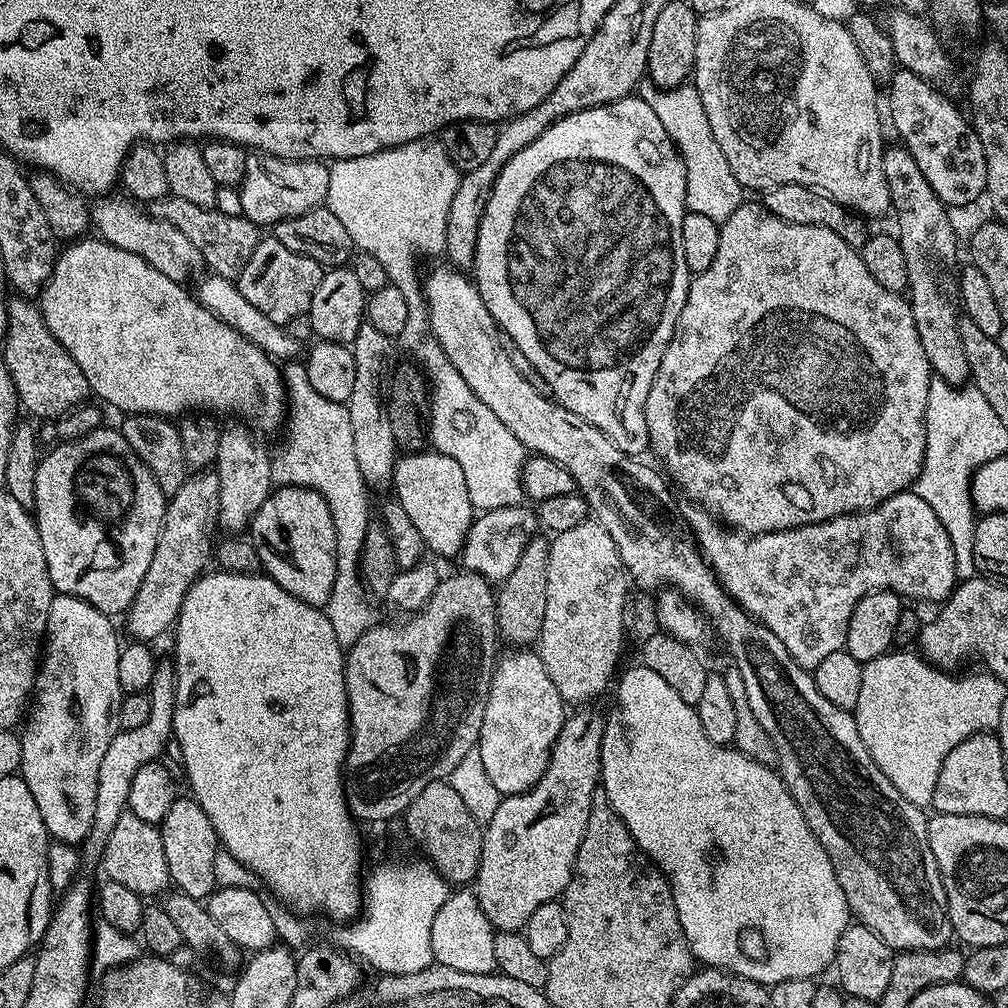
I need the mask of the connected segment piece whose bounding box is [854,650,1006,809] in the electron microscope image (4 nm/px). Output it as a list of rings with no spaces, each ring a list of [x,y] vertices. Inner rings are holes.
[[[892,650],[864,664],[862,686],[854,715],[858,734],[862,734],[862,742],[866,750],[870,750],[870,758],[874,758],[878,770],[882,770],[882,774],[886,774],[886,778],[894,782],[898,794],[902,794],[906,802],[914,802],[914,806],[927,809],[932,803],[932,795],[936,789],[938,774],[942,770],[942,762],[946,762],[946,754],[950,754],[950,750],[954,750],[958,742],[974,734],[999,729],[1002,702],[1006,699],[1006,684],[987,670],[956,677],[956,674],[949,674],[929,664],[923,655],[913,652]]]

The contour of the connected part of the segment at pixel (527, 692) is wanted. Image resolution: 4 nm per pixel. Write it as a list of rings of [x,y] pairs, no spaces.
[[[508,650],[499,657],[492,674],[492,685],[486,702],[486,714],[482,718],[479,749],[486,775],[500,791],[501,797],[513,796],[533,788],[542,778],[552,753],[552,744],[558,738],[566,719],[566,701],[558,694],[558,686],[546,674],[539,651]]]

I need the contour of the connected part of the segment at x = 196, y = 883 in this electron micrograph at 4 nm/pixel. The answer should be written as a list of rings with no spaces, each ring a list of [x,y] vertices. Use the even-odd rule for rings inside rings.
[[[181,795],[174,806],[170,806],[166,818],[158,827],[162,850],[166,850],[166,866],[170,870],[171,883],[190,898],[207,901],[218,888],[214,880],[214,856],[218,841],[210,818],[206,818],[206,810],[202,810],[191,795]]]

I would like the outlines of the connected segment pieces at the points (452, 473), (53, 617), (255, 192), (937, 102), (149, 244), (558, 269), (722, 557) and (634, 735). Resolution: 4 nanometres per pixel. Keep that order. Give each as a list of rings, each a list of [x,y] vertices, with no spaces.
[[[421,450],[401,455],[392,471],[391,487],[396,487],[395,499],[399,500],[402,510],[418,526],[418,534],[422,534],[425,549],[436,556],[459,557],[464,550],[464,543],[474,519],[474,509],[470,502],[470,490],[466,490],[466,474],[462,474],[462,466],[454,462],[446,454],[435,450]]]
[[[53,595],[42,659],[36,673],[34,703],[27,713],[24,732],[19,733],[22,758],[18,775],[30,786],[30,794],[34,794],[34,802],[38,802],[38,814],[42,814],[42,822],[46,822],[49,837],[62,844],[76,846],[88,839],[94,822],[94,802],[98,798],[98,766],[102,766],[106,746],[110,746],[118,731],[122,699],[118,658],[122,641],[116,637],[112,624],[115,624],[113,617],[82,598]]]
[[[267,152],[249,155],[246,174],[238,186],[243,216],[254,225],[271,226],[321,207],[330,190],[328,169],[327,163],[318,160],[287,160],[281,156],[269,156]]]
[[[897,70],[892,73],[892,79],[887,81],[888,108],[892,111],[892,124],[896,127],[899,139],[909,154],[918,162],[918,170],[926,174],[926,182],[934,190],[934,194],[949,209],[955,210],[963,204],[972,204],[985,195],[986,158],[982,154],[982,142],[978,142],[978,134],[972,127],[969,117],[956,109],[957,101],[951,96],[945,96],[934,85],[918,78],[918,74]]]
[[[100,194],[91,201],[92,210],[91,227],[97,228],[99,239],[107,244],[118,246],[122,250],[130,250],[130,254],[138,254],[154,270],[162,270],[166,278],[174,278],[181,282],[188,282],[188,279],[202,268],[202,257],[198,246],[182,230],[170,226],[170,222],[162,222],[158,218],[149,216],[147,211],[138,209],[137,201],[127,194]]]
[[[633,94],[613,104],[603,104],[570,114],[558,123],[551,124],[541,136],[530,142],[530,146],[514,153],[492,183],[492,193],[486,202],[486,210],[478,230],[474,283],[497,328],[514,342],[514,346],[518,346],[518,350],[522,350],[522,354],[526,354],[526,362],[530,362],[530,366],[534,366],[536,373],[544,379],[547,391],[556,403],[602,430],[602,434],[606,434],[606,438],[610,438],[610,442],[614,442],[618,450],[637,458],[643,457],[643,452],[647,453],[650,448],[644,413],[646,398],[658,374],[662,354],[666,354],[666,346],[676,329],[678,314],[682,314],[682,306],[686,306],[690,273],[686,266],[686,257],[682,254],[685,194],[686,166],[682,162],[680,151],[670,134],[666,134],[662,122],[658,122],[658,114],[654,114],[654,110],[650,110],[648,103],[641,100],[639,95]]]
[[[915,490],[894,494],[894,498],[882,502],[877,508],[868,509],[867,512],[851,512],[849,516],[836,516],[834,519],[827,520],[826,522],[807,524],[806,526],[798,526],[797,528],[784,528],[781,532],[745,534],[739,530],[733,530],[725,526],[712,513],[691,502],[683,505],[682,519],[691,529],[691,535],[695,539],[696,547],[700,549],[704,559],[712,567],[712,571],[716,573],[717,580],[727,590],[728,595],[749,616],[757,617],[760,623],[767,626],[779,638],[782,646],[786,646],[786,650],[790,650],[792,657],[802,667],[809,670],[815,670],[818,662],[822,662],[822,658],[826,658],[830,654],[834,654],[837,650],[844,648],[844,639],[846,638],[846,630],[848,629],[848,615],[851,614],[854,603],[854,595],[852,596],[852,576],[868,576],[869,582],[872,583],[869,585],[876,590],[897,592],[902,598],[908,599],[909,596],[912,600],[936,600],[935,602],[947,601],[948,597],[956,591],[958,583],[956,571],[954,570],[954,546],[950,546],[950,534],[946,534],[946,526],[942,526],[942,522],[938,522],[938,514],[934,514],[934,510],[930,510],[930,505],[927,502],[922,502],[922,498],[918,498]]]
[[[637,666],[623,672],[624,669],[619,673],[618,683],[615,685],[616,701],[613,702],[612,709],[607,709],[606,712],[602,791],[608,797],[613,810],[629,828],[638,846],[668,877],[668,884],[674,894],[674,906],[678,910],[678,922],[682,922],[682,930],[686,934],[686,942],[690,946],[693,957],[701,965],[720,968],[723,972],[733,972],[736,976],[750,978],[765,986],[773,986],[788,979],[811,980],[818,977],[823,968],[831,969],[836,959],[838,938],[842,938],[842,930],[846,930],[850,923],[846,894],[842,894],[842,886],[838,886],[834,866],[822,842],[818,842],[814,830],[810,830],[798,802],[794,802],[779,771],[746,758],[746,754],[736,751],[735,747],[710,742],[710,738],[706,738],[702,730],[702,722],[698,718],[695,707],[682,702],[682,698],[678,698],[678,693],[660,675],[654,674],[654,670]]]

